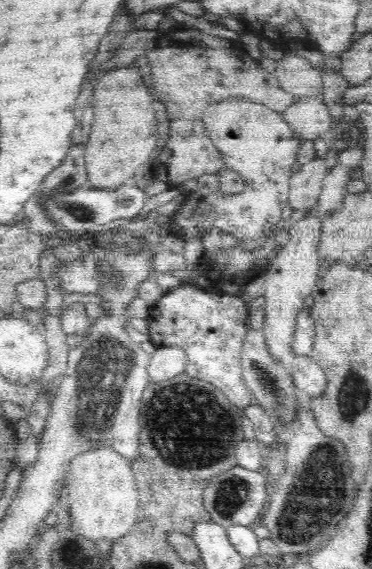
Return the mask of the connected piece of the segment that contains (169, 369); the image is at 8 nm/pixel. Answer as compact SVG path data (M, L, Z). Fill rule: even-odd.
M177 346L152 349L147 370L149 382L162 382L185 372L188 359L186 353Z

